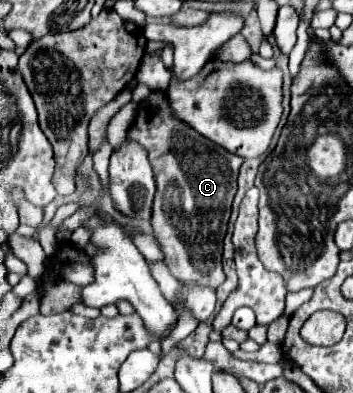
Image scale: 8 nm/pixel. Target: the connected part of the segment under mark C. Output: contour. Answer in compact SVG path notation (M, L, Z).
M152 91L140 105L128 139L148 151L156 177L152 227L162 245L170 273L184 285L218 289L224 283L222 239L236 195L236 177L242 157L228 153L174 117L164 91Z

